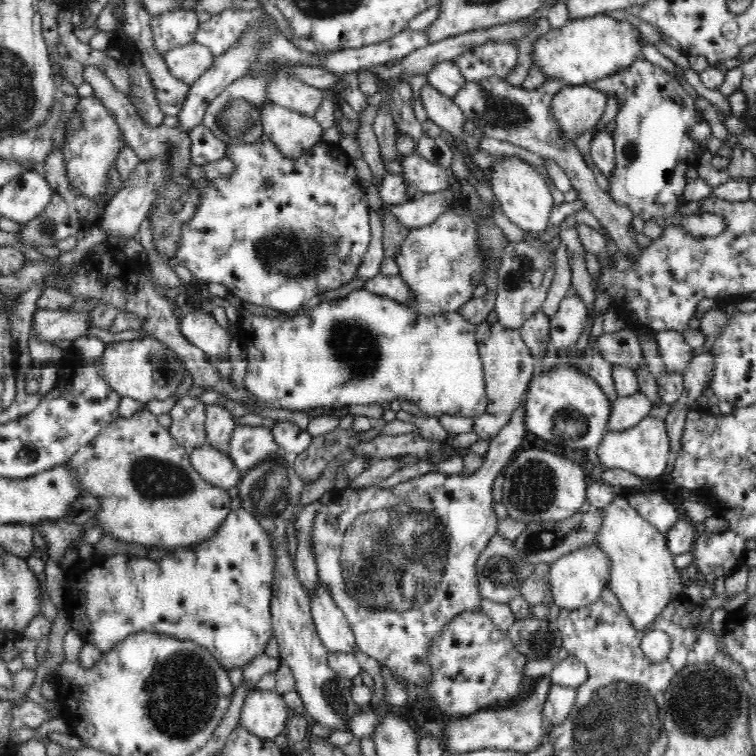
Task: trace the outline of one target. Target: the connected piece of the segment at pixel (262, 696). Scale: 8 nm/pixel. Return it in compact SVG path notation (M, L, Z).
M275 690L248 692L238 725L263 739L274 739L285 732L291 712L282 695Z

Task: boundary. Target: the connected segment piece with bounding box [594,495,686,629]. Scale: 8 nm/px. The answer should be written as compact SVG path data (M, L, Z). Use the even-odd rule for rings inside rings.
M622 495L616 496L614 502L610 502L606 508L602 508L602 522L600 532L596 534L594 543L610 557L610 578L608 588L616 594L623 610L627 613L632 624L637 628L646 628L650 622L658 618L658 614L664 611L675 599L684 597L684 582L678 568L674 567L673 554L666 545L666 535L650 524L636 509L630 506L628 498Z

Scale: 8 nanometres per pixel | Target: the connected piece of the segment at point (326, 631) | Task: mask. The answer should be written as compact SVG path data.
M318 580L316 590L312 593L310 612L316 632L324 646L329 651L354 655L358 649L354 633L345 614L336 607L329 590L326 590Z

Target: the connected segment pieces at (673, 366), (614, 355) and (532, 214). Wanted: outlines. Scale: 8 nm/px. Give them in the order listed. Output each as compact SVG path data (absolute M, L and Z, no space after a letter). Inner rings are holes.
M674 330L658 332L655 342L669 372L682 374L689 368L694 354L682 333Z
M625 328L613 334L603 332L596 343L592 343L591 346L598 348L602 357L613 366L624 366L635 372L635 369L646 368L647 365L640 342L635 332Z
M500 155L498 162L490 166L490 171L492 171L490 185L495 199L500 202L500 208L509 220L527 232L544 232L548 228L554 198L551 189L546 186L546 180L537 169L517 156Z

